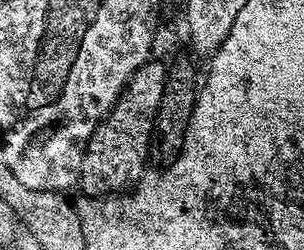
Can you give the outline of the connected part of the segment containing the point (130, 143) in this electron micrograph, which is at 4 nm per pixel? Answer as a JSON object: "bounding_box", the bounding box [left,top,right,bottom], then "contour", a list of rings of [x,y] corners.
{"bounding_box":[79,61,169,197],"contour":[[[149,61],[137,69],[136,75],[128,82],[120,100],[112,112],[100,122],[96,132],[84,151],[84,164],[80,170],[79,186],[84,187],[88,197],[115,197],[144,178],[150,163],[152,130],[158,117],[158,105],[162,105],[162,93],[166,89],[169,68],[157,61]]]}

